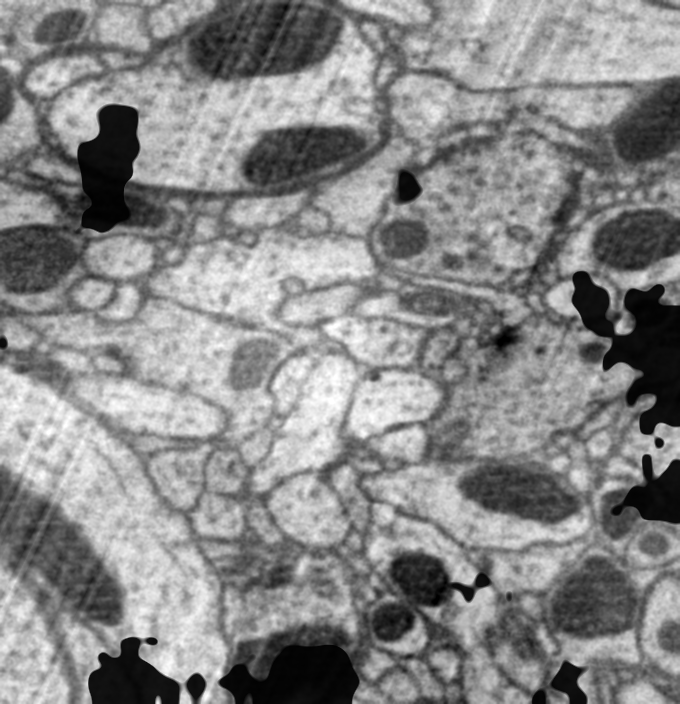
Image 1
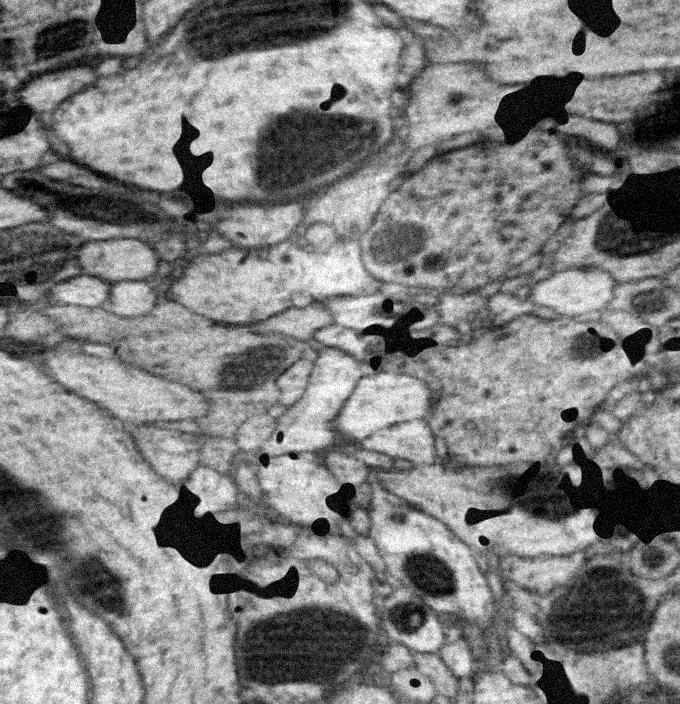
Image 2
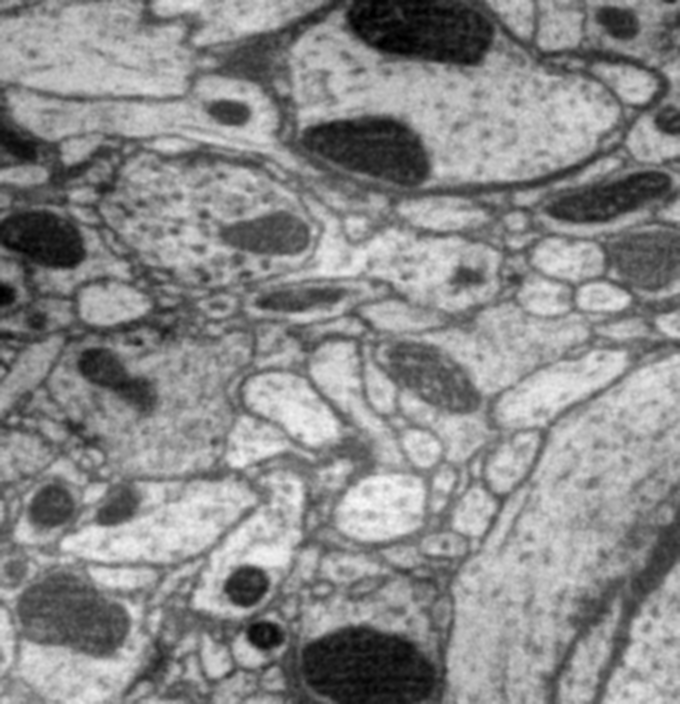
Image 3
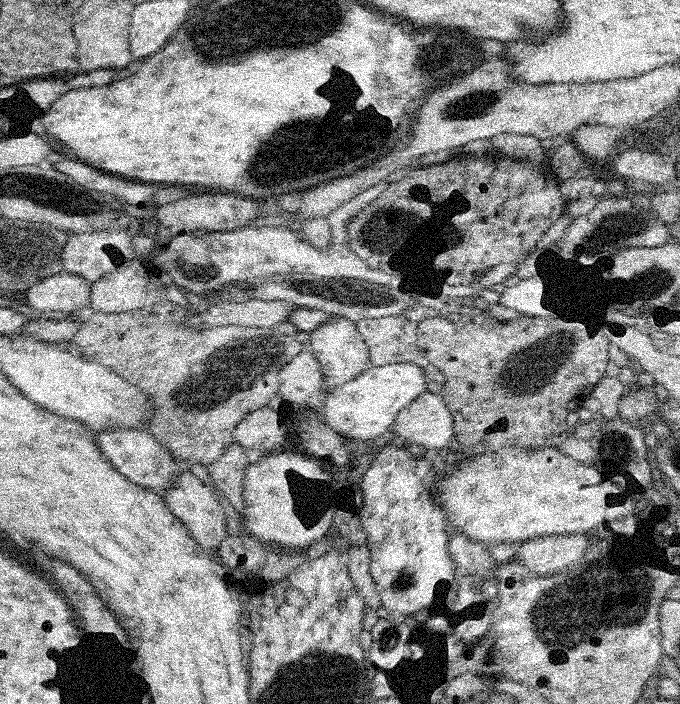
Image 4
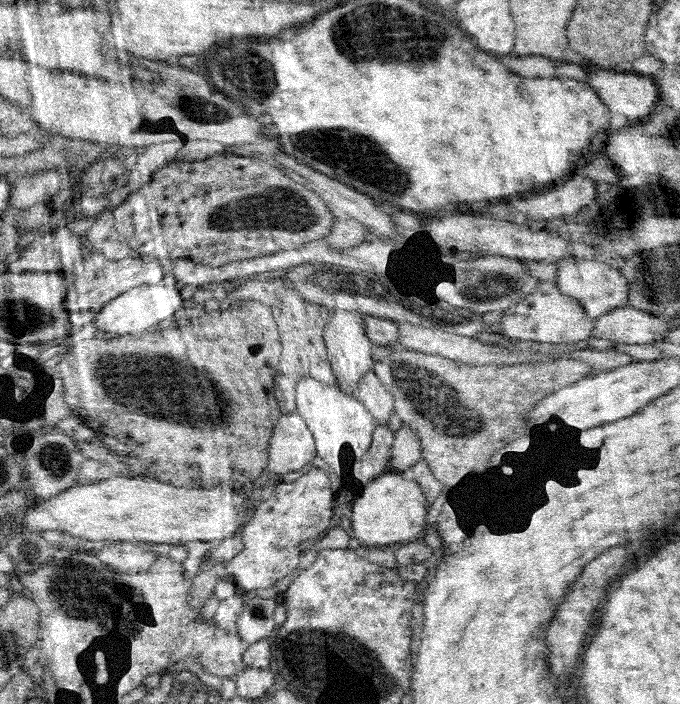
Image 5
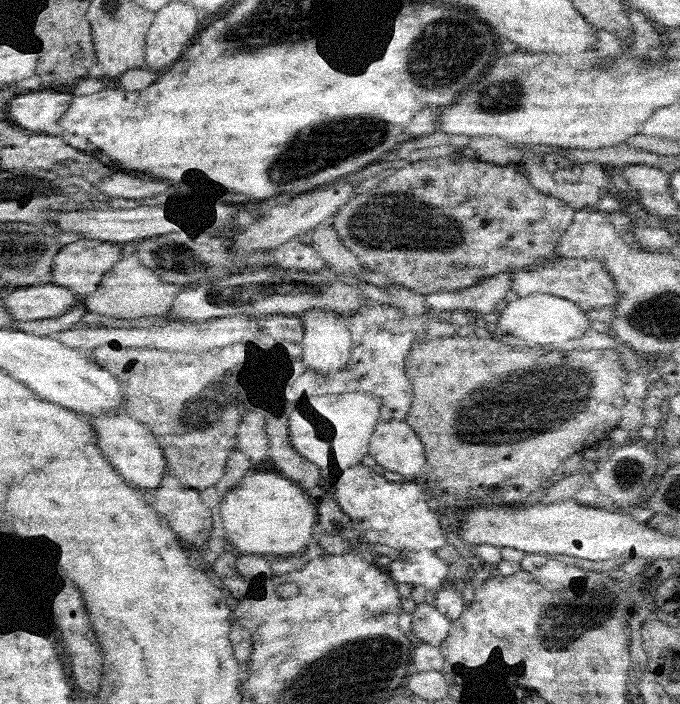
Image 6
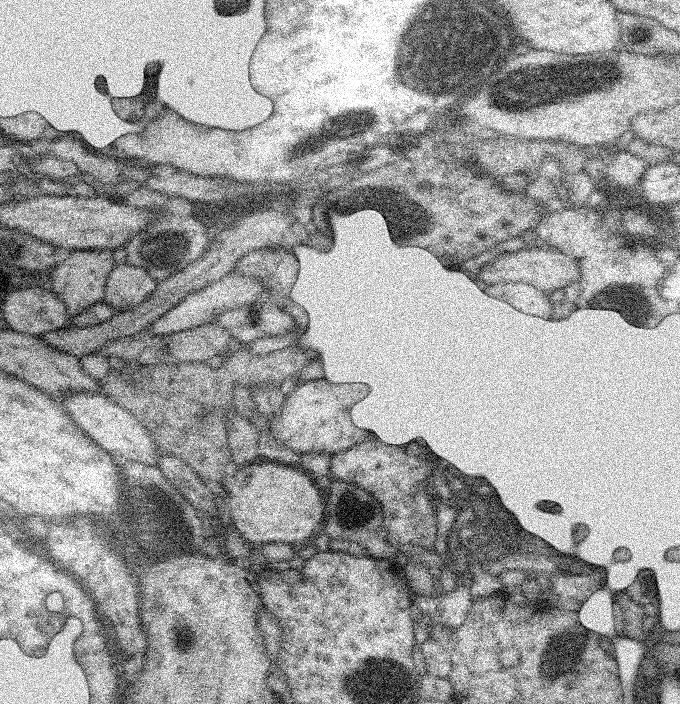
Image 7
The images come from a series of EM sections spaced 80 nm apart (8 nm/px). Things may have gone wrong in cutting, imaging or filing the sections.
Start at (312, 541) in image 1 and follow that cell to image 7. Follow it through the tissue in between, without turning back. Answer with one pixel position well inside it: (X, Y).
(273, 504)

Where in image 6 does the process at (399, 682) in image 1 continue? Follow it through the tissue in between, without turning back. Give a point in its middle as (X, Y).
(433, 686)

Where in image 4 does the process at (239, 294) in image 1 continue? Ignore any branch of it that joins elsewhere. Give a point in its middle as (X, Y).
(205, 266)

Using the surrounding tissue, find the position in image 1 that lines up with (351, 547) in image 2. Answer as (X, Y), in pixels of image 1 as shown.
(345, 561)

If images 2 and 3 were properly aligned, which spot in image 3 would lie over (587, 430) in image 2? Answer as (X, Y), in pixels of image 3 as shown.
(88, 449)

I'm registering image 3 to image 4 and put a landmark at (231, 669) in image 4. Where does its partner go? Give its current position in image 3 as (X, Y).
(458, 650)

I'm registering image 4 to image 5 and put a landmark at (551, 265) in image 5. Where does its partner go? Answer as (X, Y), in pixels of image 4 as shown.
(129, 238)

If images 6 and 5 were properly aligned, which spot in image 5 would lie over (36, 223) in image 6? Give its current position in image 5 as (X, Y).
(651, 245)

